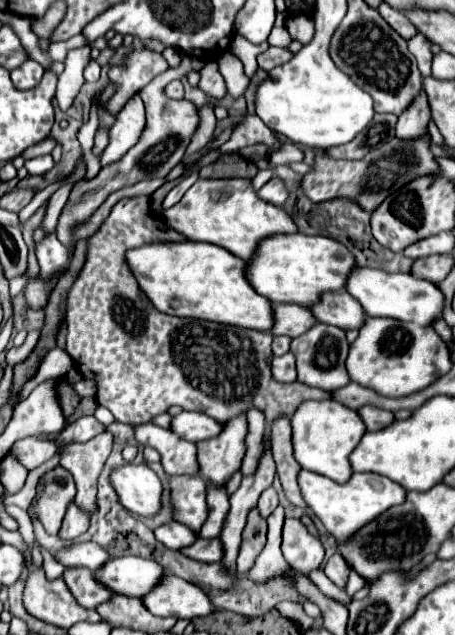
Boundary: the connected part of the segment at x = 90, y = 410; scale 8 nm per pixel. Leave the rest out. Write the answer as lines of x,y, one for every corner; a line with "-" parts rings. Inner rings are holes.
83,398
75,412
66,419
66,423
72,423
75,420
87,416
93,415
95,409
97,408
98,404
95,399
93,398

